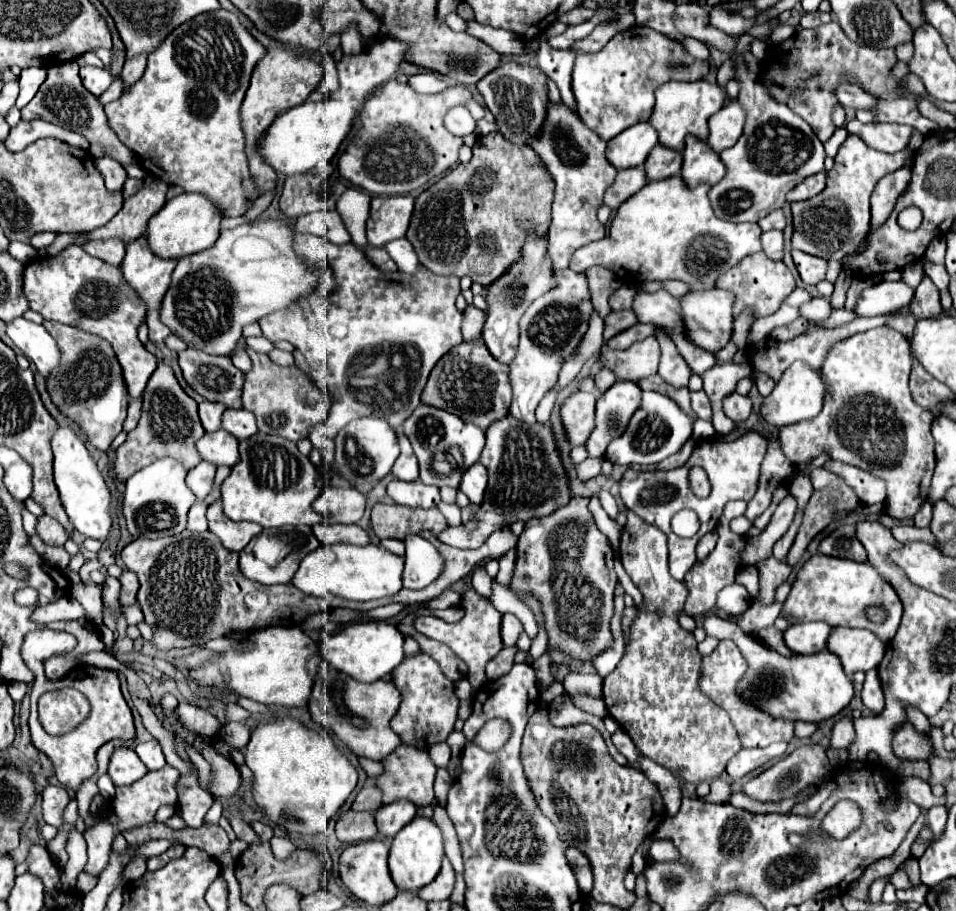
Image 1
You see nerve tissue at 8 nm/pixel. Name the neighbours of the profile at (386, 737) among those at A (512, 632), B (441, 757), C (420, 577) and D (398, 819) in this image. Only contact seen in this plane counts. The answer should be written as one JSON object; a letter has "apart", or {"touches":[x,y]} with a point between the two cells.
{"A":"apart","B":"apart","C":"apart","D":"apart"}

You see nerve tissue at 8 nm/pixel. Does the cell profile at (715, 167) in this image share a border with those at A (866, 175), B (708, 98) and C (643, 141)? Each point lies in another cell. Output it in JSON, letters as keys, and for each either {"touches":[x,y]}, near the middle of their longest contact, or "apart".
{"A":"apart","B":{"touches":[694,136]},"C":"apart"}

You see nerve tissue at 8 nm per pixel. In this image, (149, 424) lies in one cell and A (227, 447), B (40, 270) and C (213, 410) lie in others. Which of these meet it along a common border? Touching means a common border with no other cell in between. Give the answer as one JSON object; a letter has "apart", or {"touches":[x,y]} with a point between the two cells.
{"A":{"touches":[196,448]},"B":{"touches":[148,379]},"C":{"touches":[200,419]}}

